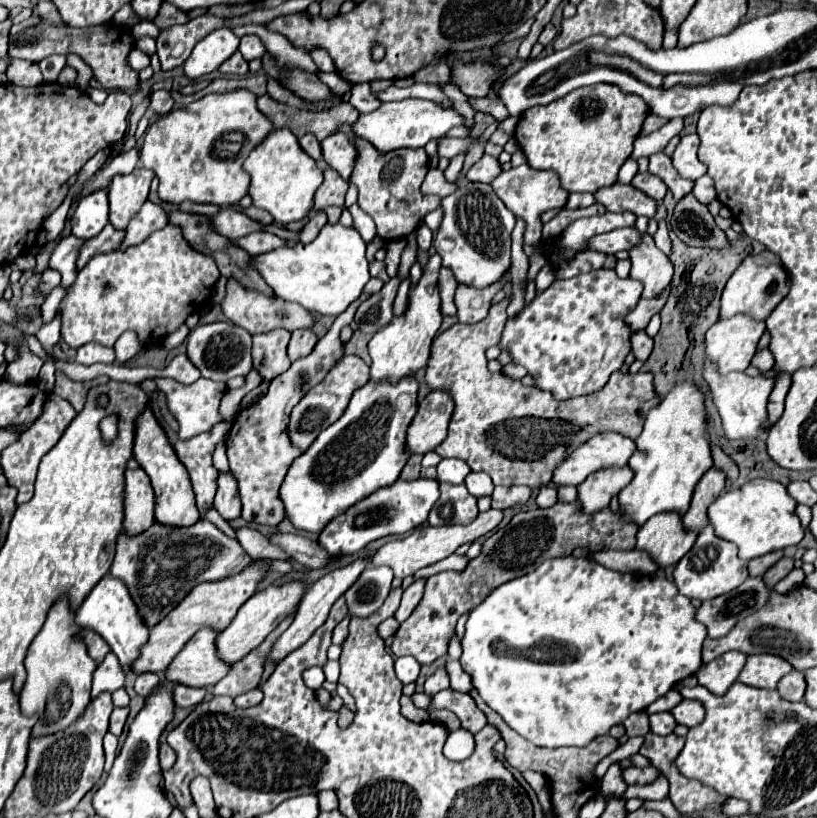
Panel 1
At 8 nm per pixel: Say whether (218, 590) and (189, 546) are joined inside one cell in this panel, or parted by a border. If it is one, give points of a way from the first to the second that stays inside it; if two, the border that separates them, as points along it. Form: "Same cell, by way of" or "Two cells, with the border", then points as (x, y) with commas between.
Two cells, with the border (150, 630), (154, 629), (155, 625), (158, 625), (167, 617), (187, 597), (188, 592), (197, 585), (222, 581), (224, 578), (232, 577), (255, 561)

